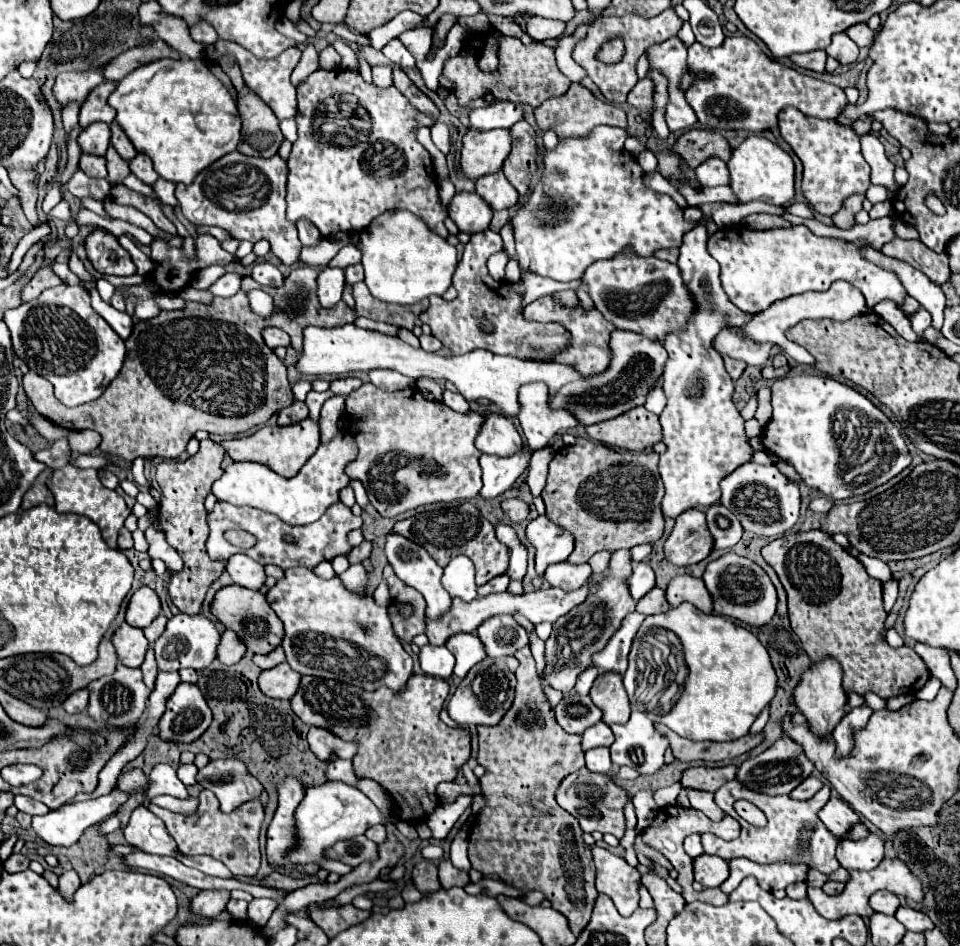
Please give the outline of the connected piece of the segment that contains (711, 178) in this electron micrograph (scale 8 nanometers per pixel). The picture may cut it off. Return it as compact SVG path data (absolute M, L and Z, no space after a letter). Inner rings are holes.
M720 157L706 159L698 169L696 169L698 183L704 187L714 187L714 185L730 185L730 173L726 163Z

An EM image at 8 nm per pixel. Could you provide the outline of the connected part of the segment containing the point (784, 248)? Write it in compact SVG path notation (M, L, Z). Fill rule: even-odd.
M798 225L790 229L766 229L756 231L748 227L728 227L718 229L708 237L708 253L722 267L722 287L728 293L730 301L746 311L758 313L768 309L772 303L806 293L806 291L828 291L834 281L848 281L862 291L868 311L874 311L874 305L882 299L892 299L898 305L906 297L906 291L898 275L890 269L884 269L860 251L868 247L864 239L842 241L816 237L808 227Z

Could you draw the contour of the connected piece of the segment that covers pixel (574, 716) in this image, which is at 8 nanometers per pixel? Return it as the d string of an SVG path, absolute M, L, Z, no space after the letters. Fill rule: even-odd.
M578 693L564 695L554 707L554 713L560 727L576 735L582 735L588 727L596 725L602 719L602 711L592 703L592 699L588 695L582 697Z

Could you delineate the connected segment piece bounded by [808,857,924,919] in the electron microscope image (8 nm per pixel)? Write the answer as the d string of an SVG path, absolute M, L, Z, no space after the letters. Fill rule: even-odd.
M884 857L882 863L876 869L872 869L872 871L848 871L848 873L850 873L850 879L846 883L846 889L840 895L836 895L836 897L826 895L818 887L808 887L808 899L814 903L816 911L822 913L826 919L840 919L840 917L850 915L850 913L860 915L860 917L870 917L874 911L868 905L868 899L870 899L872 893L876 893L880 889L892 891L896 895L902 895L902 897L906 897L906 899L910 899L914 903L920 903L924 899L924 891L922 891L920 879L916 875L912 875L912 871L906 867L906 863L900 861L898 857L894 857L894 859Z

